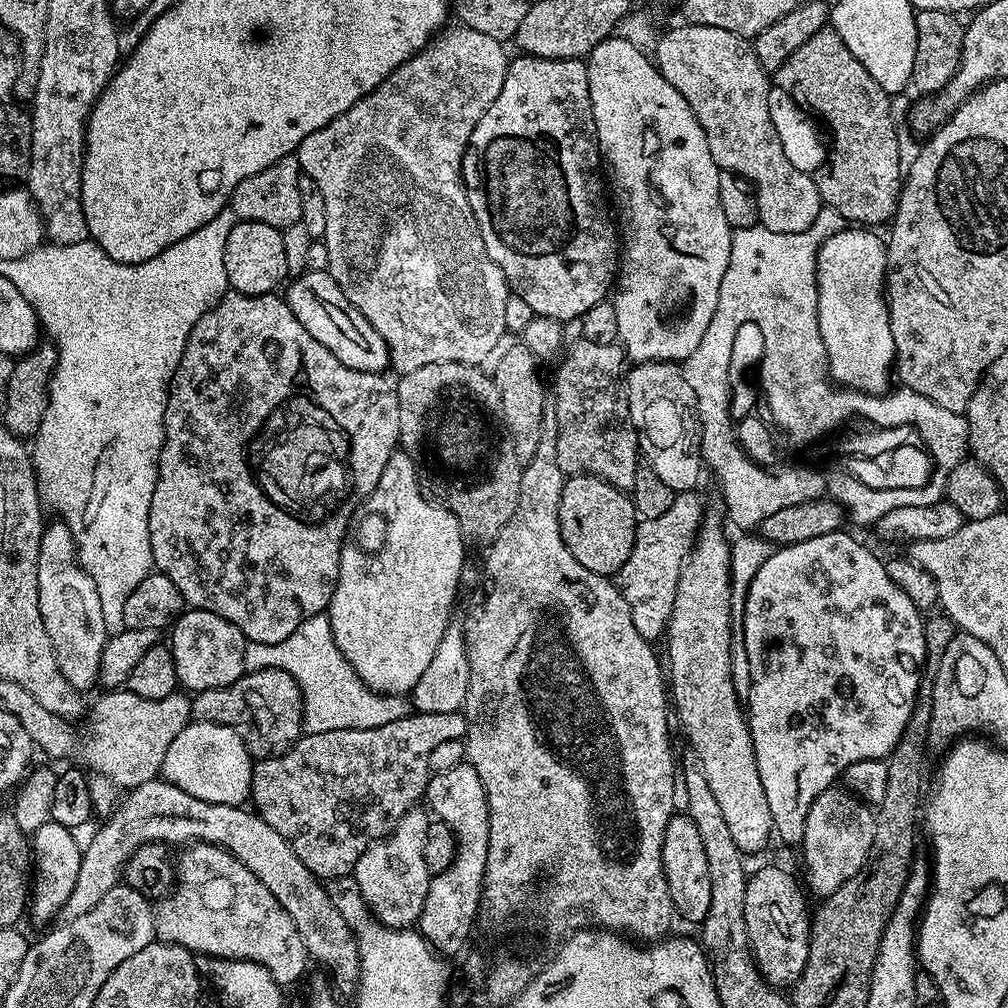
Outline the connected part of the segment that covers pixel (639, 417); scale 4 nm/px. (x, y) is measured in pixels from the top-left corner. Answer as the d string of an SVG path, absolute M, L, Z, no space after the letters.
M645 360L637 363L632 373L627 373L626 387L630 418L639 436L640 451L643 459L676 493L690 492L697 487L700 480L700 444L702 433L698 423L696 395L690 390L690 382L686 382L684 369L679 363L666 360Z

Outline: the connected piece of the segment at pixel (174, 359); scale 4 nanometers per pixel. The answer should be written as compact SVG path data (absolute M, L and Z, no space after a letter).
M225 211L219 212L214 219L206 222L206 226L202 226L202 230L194 230L194 234L174 242L170 248L162 250L162 254L141 264L118 262L114 258L110 258L110 254L106 254L106 250L99 248L95 240L89 238L82 242L74 242L67 248L59 246L35 248L32 252L25 254L21 266L17 269L18 282L24 284L22 298L26 298L26 302L30 302L30 306L36 307L36 314L40 317L43 331L47 335L49 332L53 336L49 337L56 346L56 368L52 371L52 381L48 384L46 418L42 418L42 426L36 431L30 444L32 465L40 487L40 498L49 509L52 507L60 515L57 517L70 530L76 543L76 554L80 557L80 564L86 570L86 574L90 574L90 578L94 578L96 589L102 598L102 614L109 634L124 631L126 598L130 598L130 593L138 587L138 582L142 582L142 578L146 578L154 568L148 519L150 518L150 498L154 498L154 486L158 478L160 447L164 444L164 415L166 414L168 390L178 362L184 353L186 342L190 338L190 330L194 330L198 318L202 318L202 314L210 311L222 299L225 292L229 291L224 255L226 254L226 238L230 238L230 230L234 230L236 223L238 222L235 217L228 217Z

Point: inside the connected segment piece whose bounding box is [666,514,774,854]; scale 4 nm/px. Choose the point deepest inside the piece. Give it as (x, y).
(699, 668)

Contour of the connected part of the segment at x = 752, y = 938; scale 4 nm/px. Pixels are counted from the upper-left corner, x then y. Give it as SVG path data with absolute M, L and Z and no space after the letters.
M768 864L765 868L760 868L757 872L753 871L748 878L748 885L746 886L746 934L748 935L748 941L752 947L752 959L756 962L756 969L764 975L764 979L777 990L787 989L789 986L796 983L798 977L802 974L802 970L806 966L806 958L808 957L808 941L810 939L810 933L812 930L812 922L810 919L810 904L804 901L805 889L801 884L791 876L784 868L779 868L776 864Z

